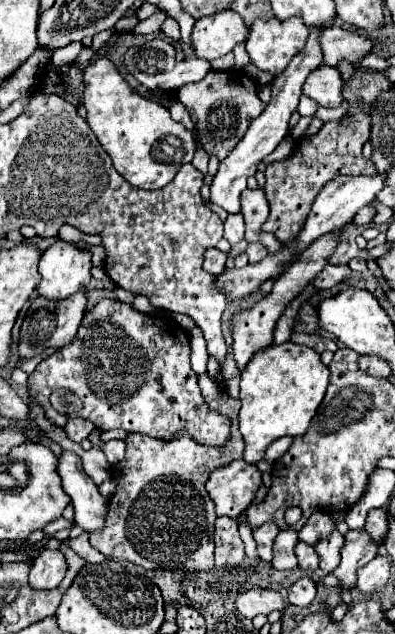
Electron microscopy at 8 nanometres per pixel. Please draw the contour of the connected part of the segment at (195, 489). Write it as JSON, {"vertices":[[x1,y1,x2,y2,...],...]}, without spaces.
{"vertices":[[207,374,199,376,199,386,203,398,211,398,211,406,215,412,227,416,233,424,231,440,223,448,207,448,195,444,189,436,175,436,171,442,163,442,157,438,149,438,147,434,129,434,127,436,127,454,121,462,111,468,111,476,117,480,117,490,113,500,109,498,109,514,105,528,101,532,91,534,91,546,115,560,127,560,143,568,165,568,165,570,189,570,189,572,207,572,213,564,213,524,215,510,213,500,205,490,205,482,211,470,219,466,227,466,237,458,243,458,243,436,239,432,239,400,233,400,227,390,213,382]]}

